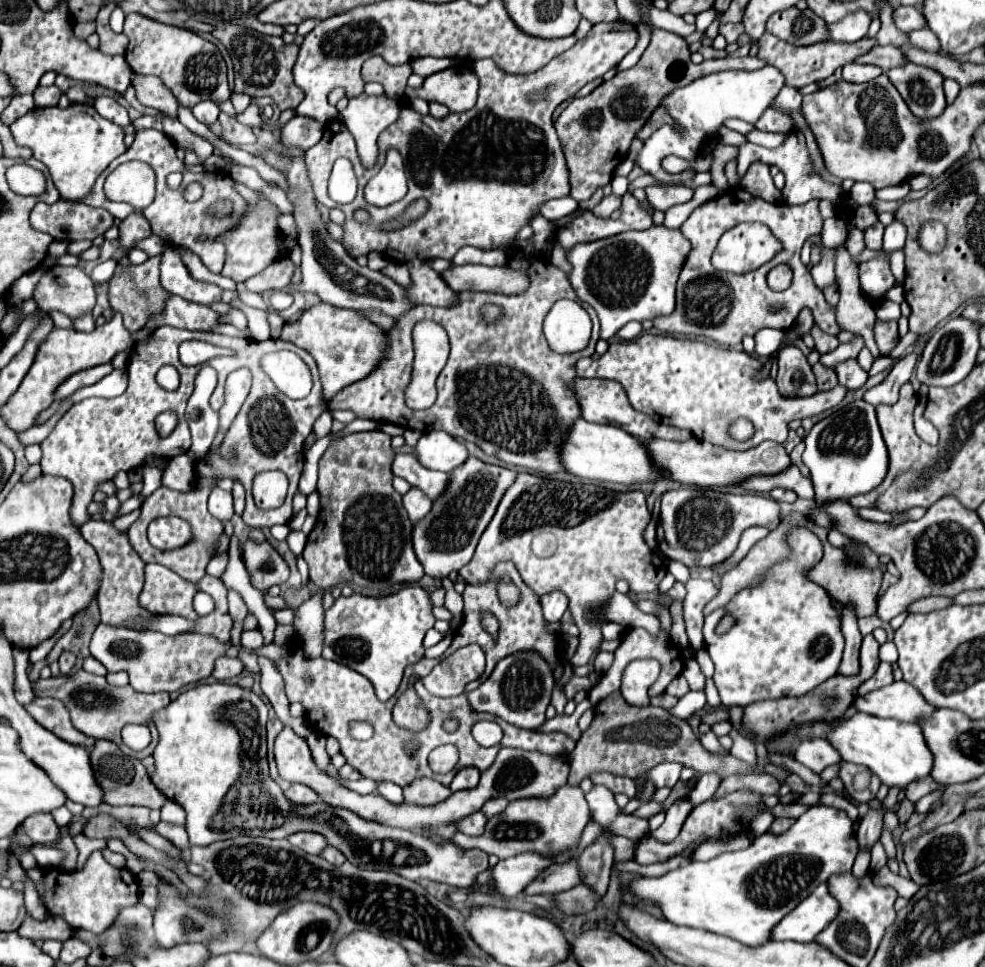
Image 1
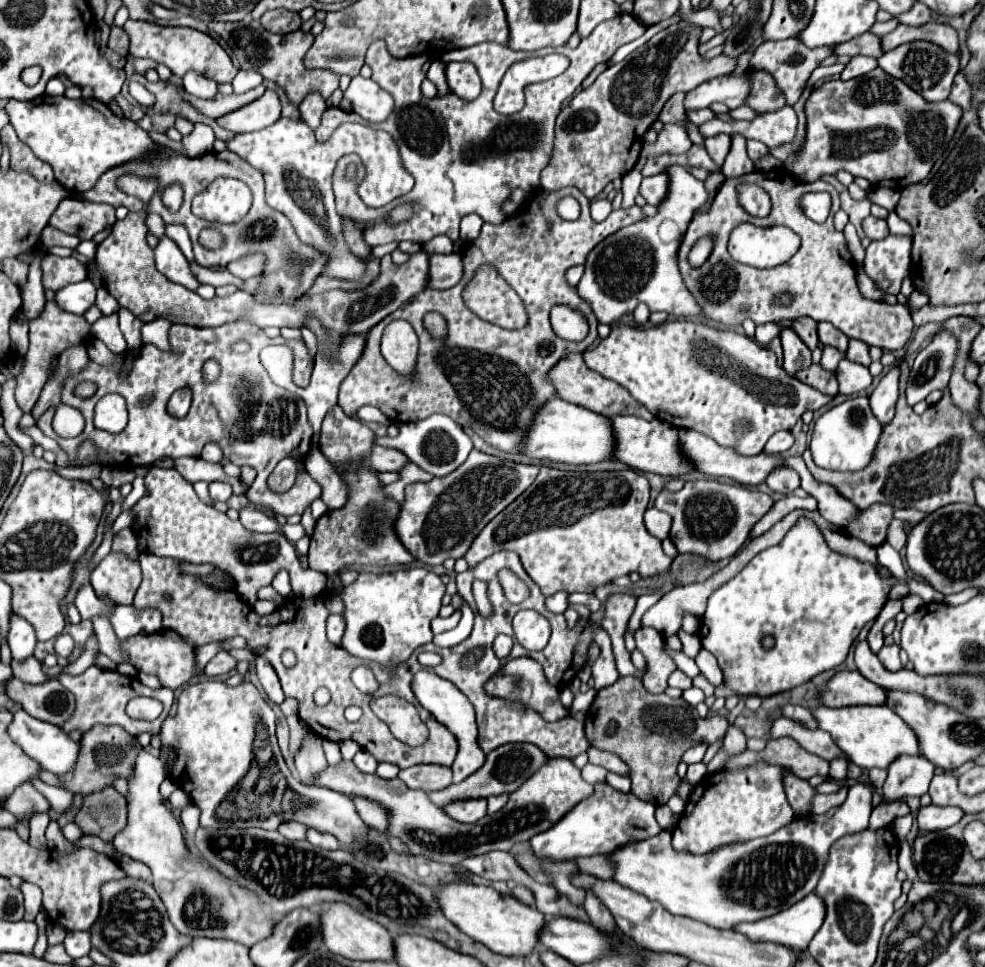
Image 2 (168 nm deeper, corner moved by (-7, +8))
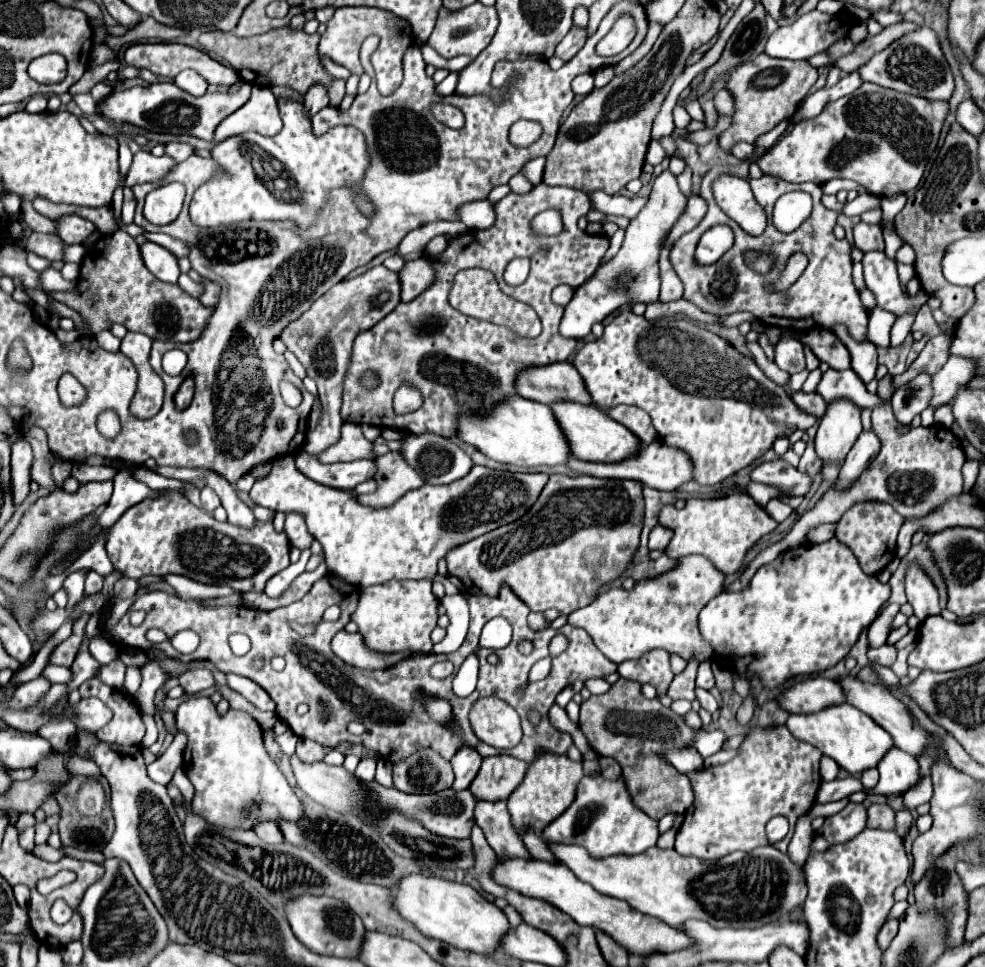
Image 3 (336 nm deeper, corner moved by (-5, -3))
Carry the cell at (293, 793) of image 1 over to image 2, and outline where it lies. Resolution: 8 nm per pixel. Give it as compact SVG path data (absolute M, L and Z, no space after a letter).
M318 735L310 737L310 741L306 741L306 749L302 749L302 753L298 753L296 757L296 769L298 769L300 781L306 785L312 785L316 777L328 767L320 741L322 739Z

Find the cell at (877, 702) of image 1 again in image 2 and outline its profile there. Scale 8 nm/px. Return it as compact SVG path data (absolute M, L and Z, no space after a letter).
M840 671L822 693L826 707L850 707L850 705L886 705L888 689L868 681L858 671Z

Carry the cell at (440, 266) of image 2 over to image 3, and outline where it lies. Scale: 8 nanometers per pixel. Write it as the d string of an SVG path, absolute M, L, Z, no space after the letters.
M426 258L406 262L398 272L400 276L400 298L402 302L414 300L432 282L432 264Z

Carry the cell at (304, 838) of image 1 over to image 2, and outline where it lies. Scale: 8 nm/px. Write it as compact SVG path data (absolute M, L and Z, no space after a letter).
M288 821L288 823L282 823L282 825L278 827L278 831L280 831L286 839L290 839L290 841L300 841L300 839L306 839L308 827L302 825L302 823L296 823L296 821Z

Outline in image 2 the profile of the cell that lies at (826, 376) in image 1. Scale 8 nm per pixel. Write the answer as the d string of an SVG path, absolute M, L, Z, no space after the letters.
M812 365L810 369L804 369L802 373L796 375L802 383L812 385L814 389L826 393L826 395L836 395L838 393L838 379L832 371L822 369L822 365Z

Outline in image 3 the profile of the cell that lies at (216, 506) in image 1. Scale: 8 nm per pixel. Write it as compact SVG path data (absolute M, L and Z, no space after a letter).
M208 486L202 490L202 496L200 496L200 498L202 498L202 508L204 508L206 512L214 512L214 508L220 506L220 498L218 498L216 492L214 492L212 488L208 488Z

